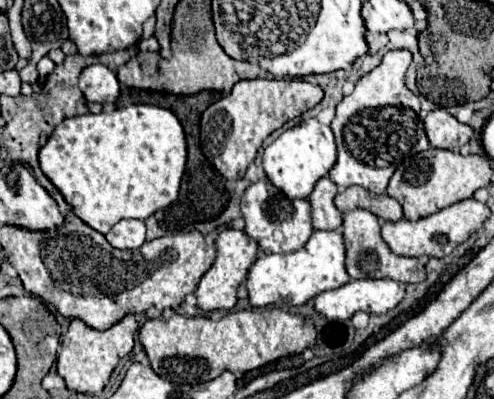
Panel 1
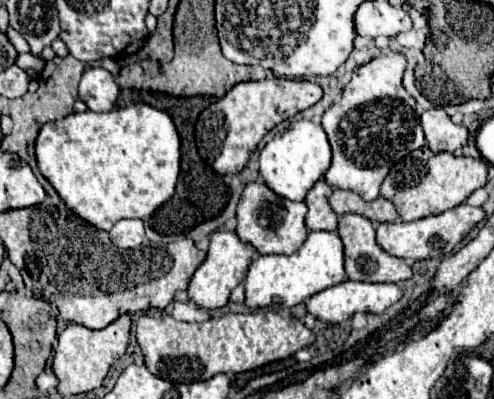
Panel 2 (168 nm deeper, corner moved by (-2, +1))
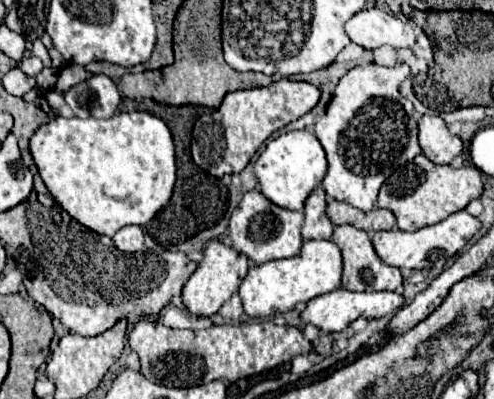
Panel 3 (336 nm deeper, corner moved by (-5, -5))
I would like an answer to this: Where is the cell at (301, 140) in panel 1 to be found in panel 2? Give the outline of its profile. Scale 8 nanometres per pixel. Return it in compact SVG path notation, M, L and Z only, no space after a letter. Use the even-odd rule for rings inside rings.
M300 119L290 123L290 127L282 135L274 135L264 145L258 163L260 163L260 175L264 177L264 183L276 195L286 197L290 201L304 201L310 187L318 179L322 179L322 175L330 167L330 159L332 159L332 151L322 125L308 119Z

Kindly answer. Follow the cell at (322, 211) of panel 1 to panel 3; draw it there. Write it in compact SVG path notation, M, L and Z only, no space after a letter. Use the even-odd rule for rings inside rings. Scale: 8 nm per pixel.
M317 187L305 201L305 223L301 227L303 239L331 239L333 223L325 213L327 195Z

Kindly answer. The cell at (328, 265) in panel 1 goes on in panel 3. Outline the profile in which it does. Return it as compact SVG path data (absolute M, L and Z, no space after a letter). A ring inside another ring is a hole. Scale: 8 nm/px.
M305 241L299 255L279 261L267 261L249 269L239 287L239 297L249 317L269 317L277 311L287 313L295 309L297 303L307 303L313 297L331 293L341 287L341 273L341 249L333 241Z

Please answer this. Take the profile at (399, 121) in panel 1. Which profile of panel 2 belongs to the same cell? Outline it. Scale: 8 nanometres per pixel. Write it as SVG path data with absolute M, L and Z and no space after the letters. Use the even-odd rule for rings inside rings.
M386 53L380 55L364 65L360 65L354 73L350 83L342 89L342 99L326 109L322 117L322 127L328 135L328 143L332 147L332 165L324 173L324 181L332 189L348 189L358 193L364 201L374 201L380 197L380 185L386 179L386 173L394 163L398 163L404 155L414 149L426 145L424 131L420 127L420 119L416 115L416 101L412 95L406 93L402 87L402 73L406 69L406 57L400 53Z

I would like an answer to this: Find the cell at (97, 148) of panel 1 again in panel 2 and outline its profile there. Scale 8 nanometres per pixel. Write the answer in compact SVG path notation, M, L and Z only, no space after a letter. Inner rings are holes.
M134 103L108 113L70 113L64 119L42 125L36 137L36 161L40 173L78 217L102 231L110 231L120 219L150 219L174 195L180 175L180 137L170 115L146 103Z

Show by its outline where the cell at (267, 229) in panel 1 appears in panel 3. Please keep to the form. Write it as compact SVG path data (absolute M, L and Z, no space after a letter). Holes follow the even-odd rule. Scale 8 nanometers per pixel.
M247 191L231 215L229 223L229 235L233 239L233 247L239 253L245 253L249 259L253 259L257 265L273 261L273 259L285 259L295 257L301 251L303 237L301 237L301 225L303 225L303 213L283 209L275 203L271 203L261 191Z

